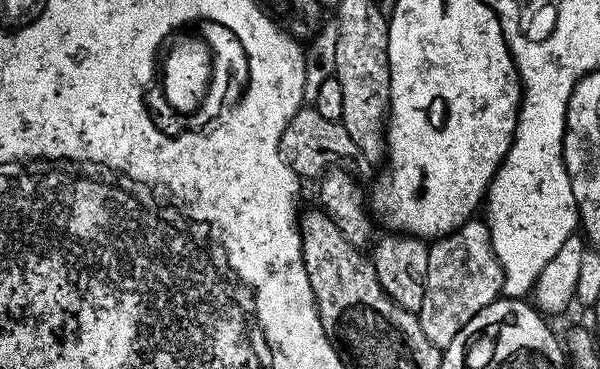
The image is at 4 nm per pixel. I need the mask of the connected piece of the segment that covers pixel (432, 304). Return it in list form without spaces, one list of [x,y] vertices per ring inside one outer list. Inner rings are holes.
[[[479,218],[467,220],[449,235],[438,237],[428,247],[427,253],[429,270],[425,278],[425,302],[421,302],[417,315],[421,330],[425,330],[425,338],[442,350],[457,338],[457,334],[461,334],[461,326],[465,326],[469,318],[481,314],[485,306],[500,299],[504,272],[493,250],[491,232]]]

